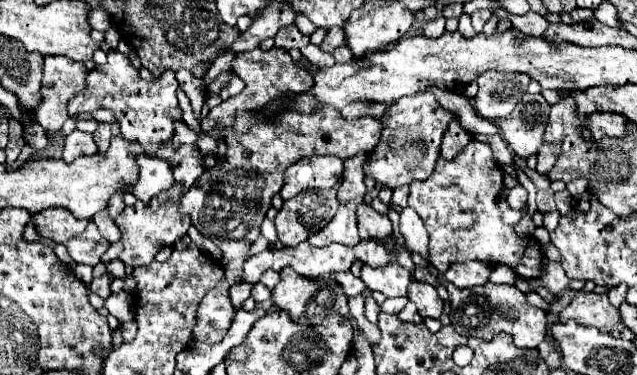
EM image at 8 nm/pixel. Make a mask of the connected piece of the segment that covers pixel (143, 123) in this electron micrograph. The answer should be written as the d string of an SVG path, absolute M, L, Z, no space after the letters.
M109 51L107 65L101 65L93 71L89 71L85 89L77 95L73 95L67 101L67 111L71 117L83 117L89 113L95 113L99 107L113 111L121 135L129 141L139 141L145 147L148 157L157 157L157 145L169 141L173 133L173 121L181 119L181 107L177 103L177 79L173 71L165 71L161 77L157 77L153 83L145 83L137 69L129 63L129 59L119 51Z

